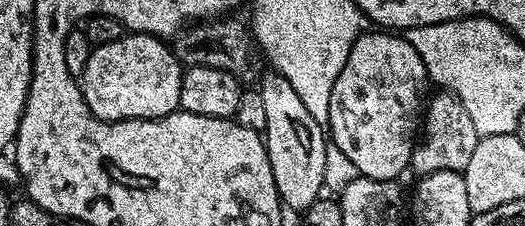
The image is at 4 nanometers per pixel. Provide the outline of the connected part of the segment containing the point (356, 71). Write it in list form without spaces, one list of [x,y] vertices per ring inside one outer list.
[[[398,32],[378,33],[382,34],[362,34],[355,42],[353,39],[349,43],[344,68],[340,76],[336,76],[336,84],[332,84],[328,134],[333,149],[335,146],[358,169],[356,171],[361,177],[393,182],[401,179],[402,173],[407,173],[410,157],[414,154],[416,131],[420,126],[418,117],[424,106],[422,89],[428,86],[428,79],[424,60],[420,60],[420,52],[416,52],[409,37],[401,38]]]

